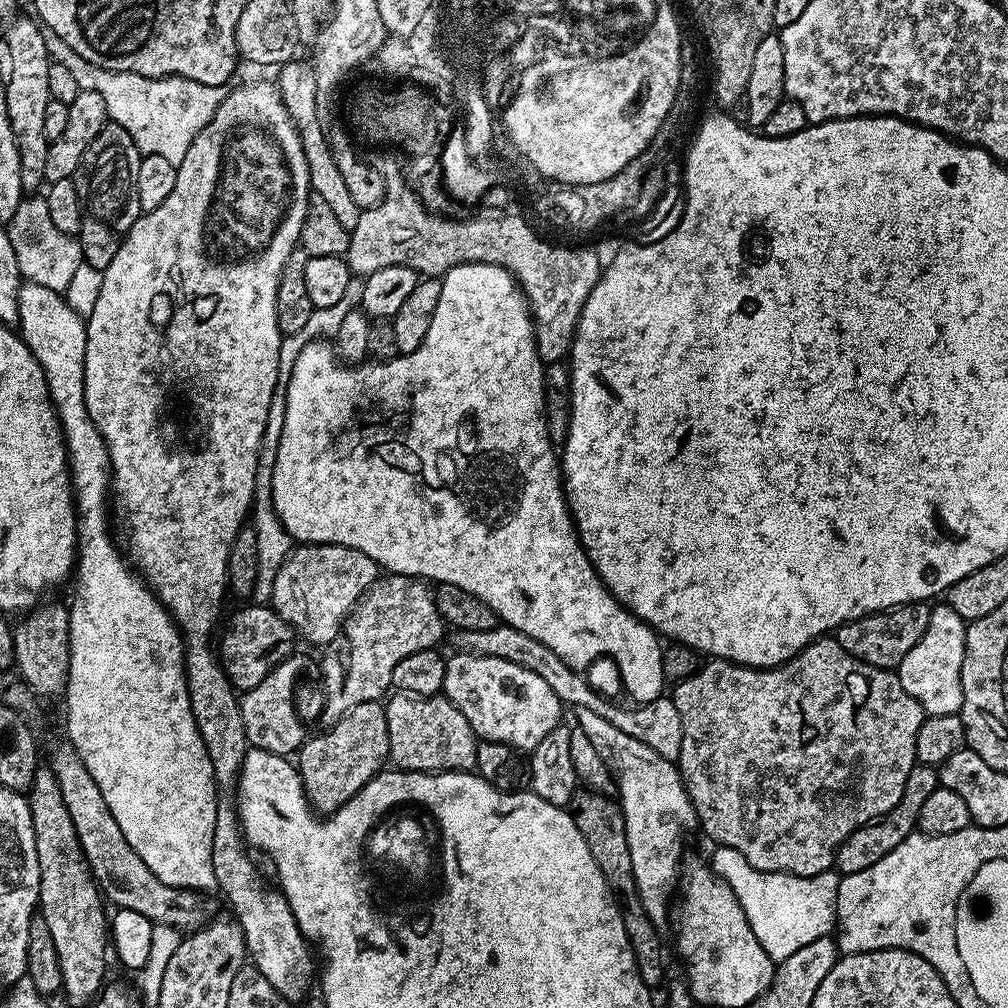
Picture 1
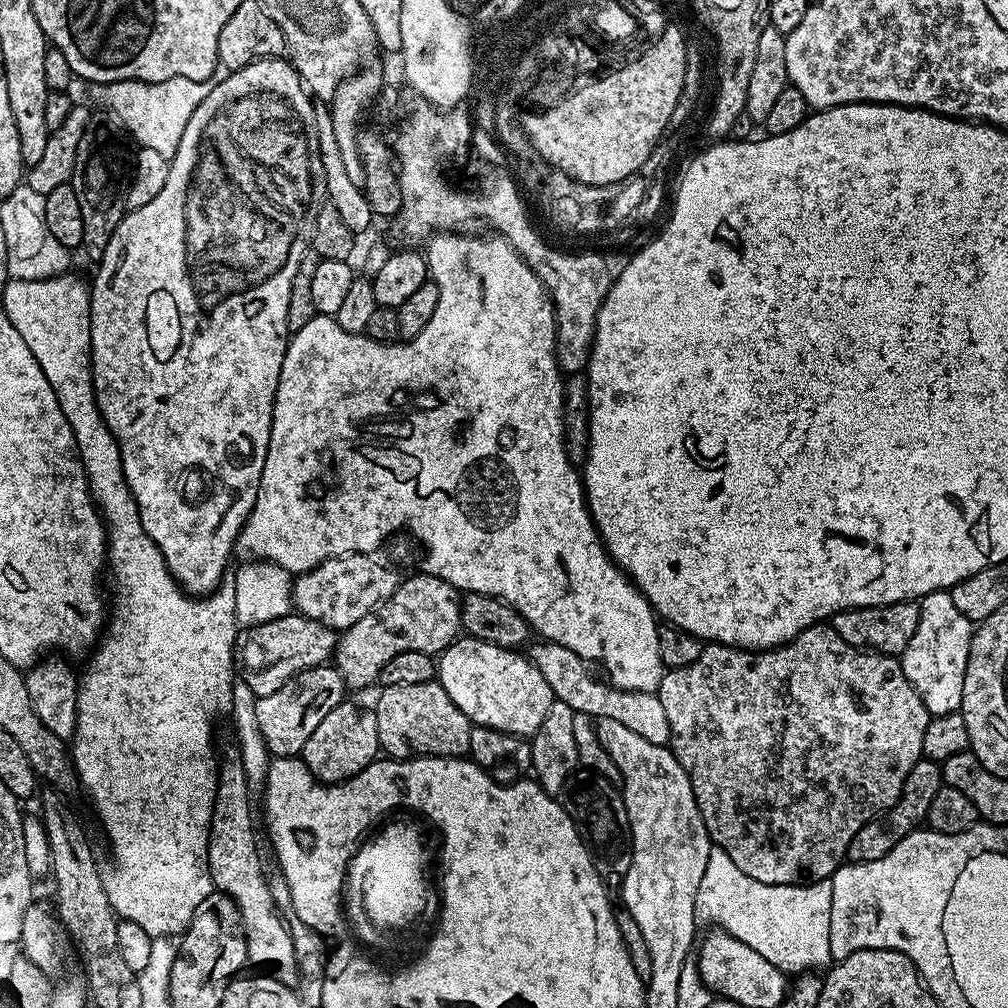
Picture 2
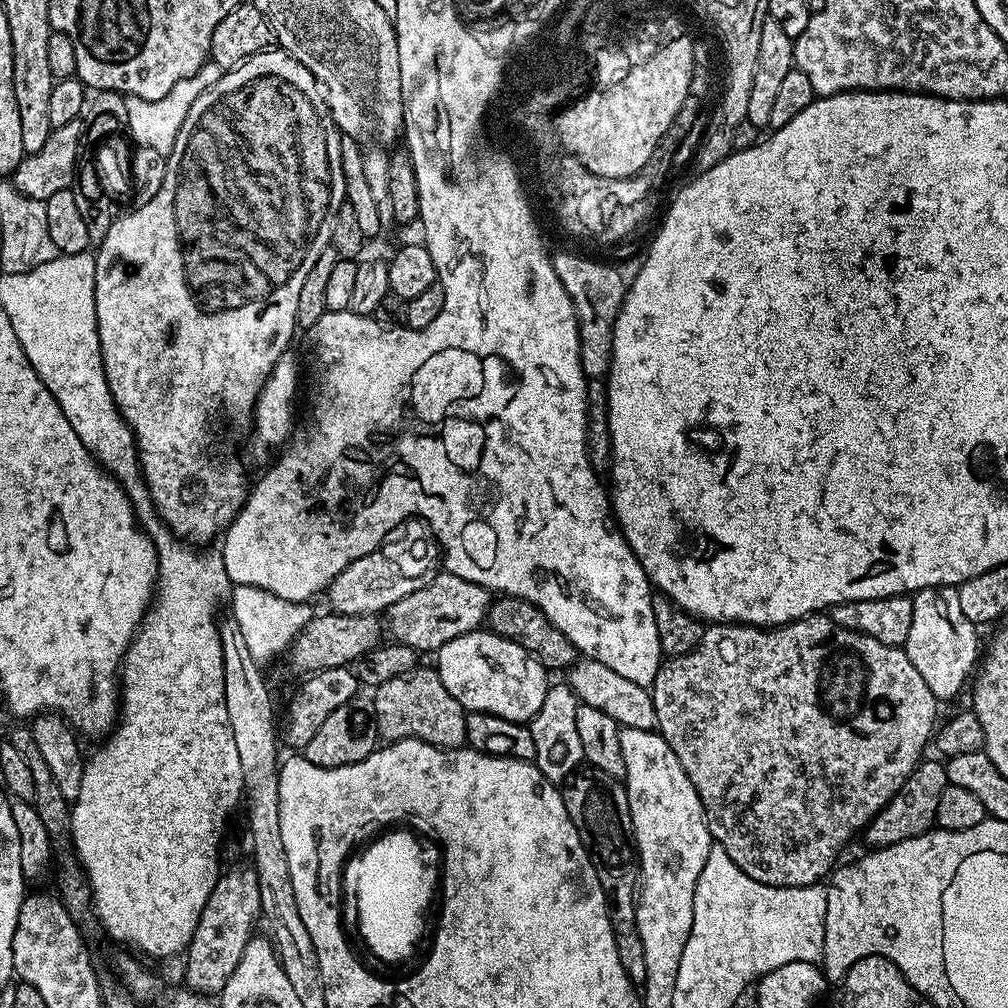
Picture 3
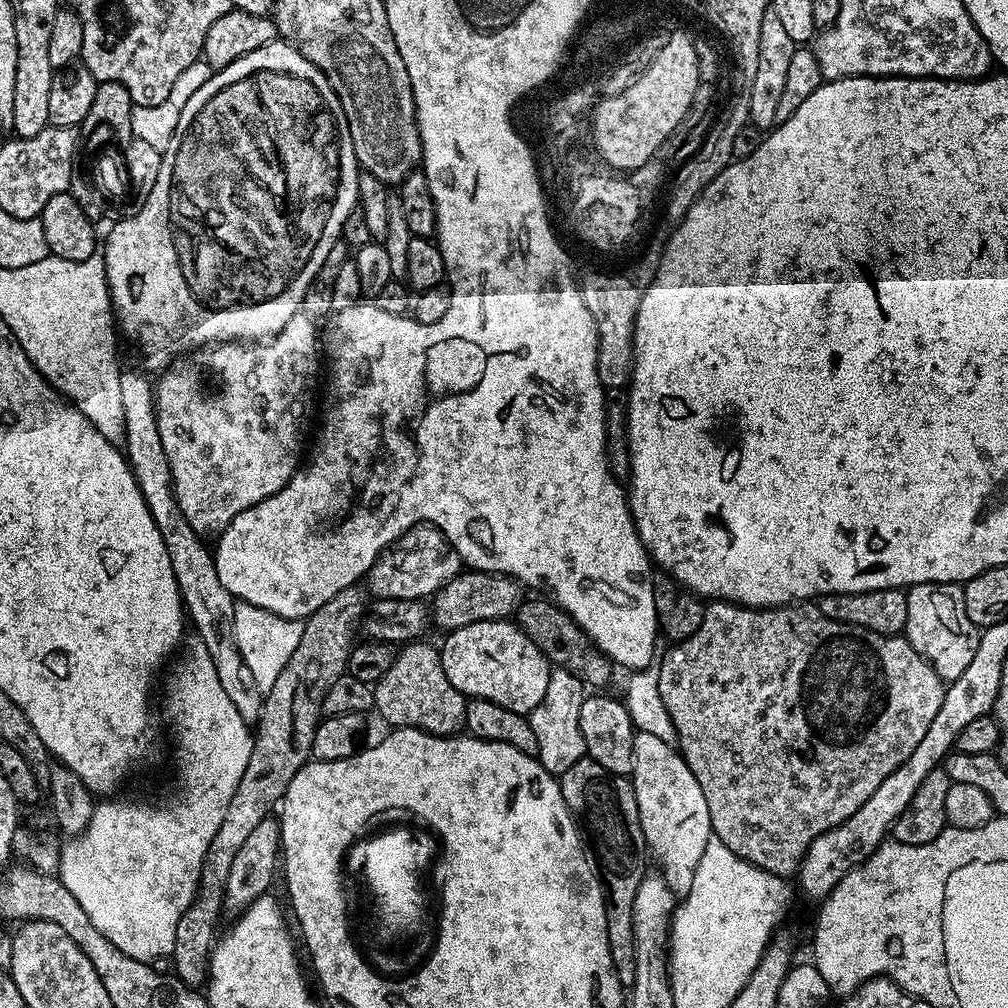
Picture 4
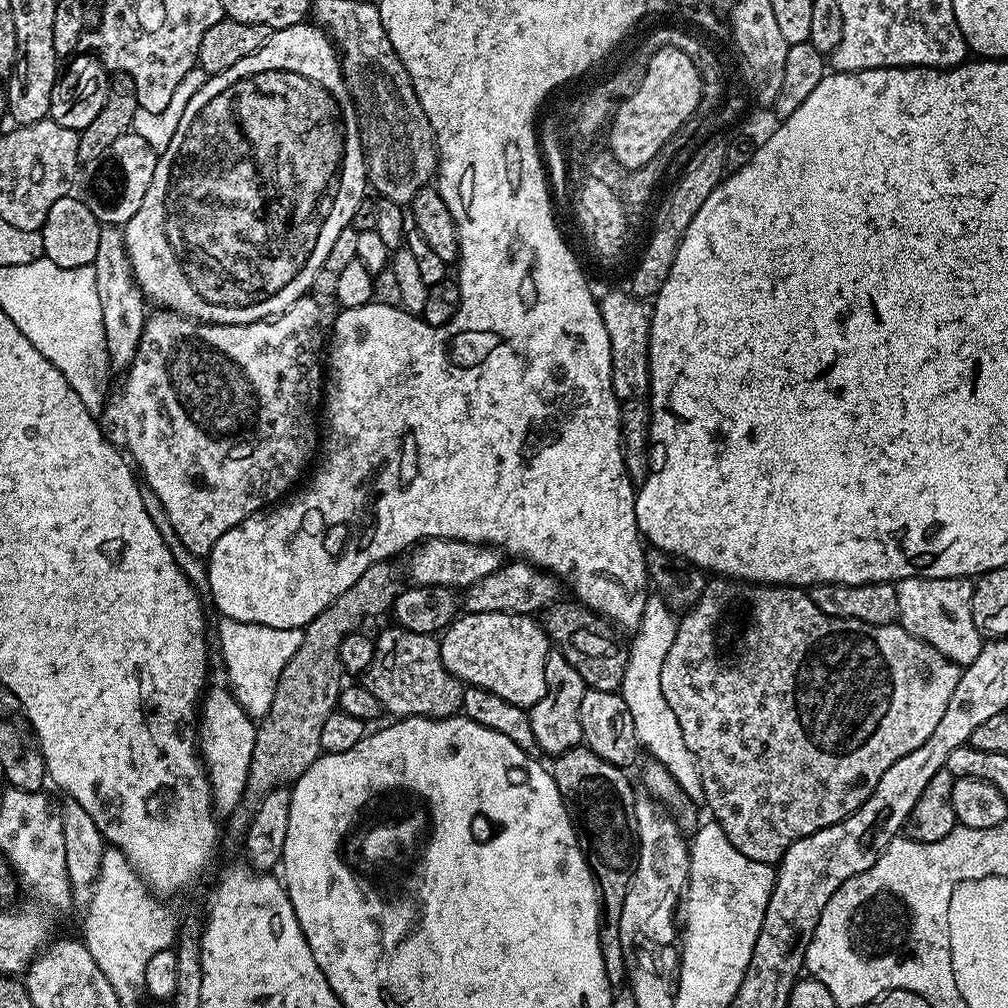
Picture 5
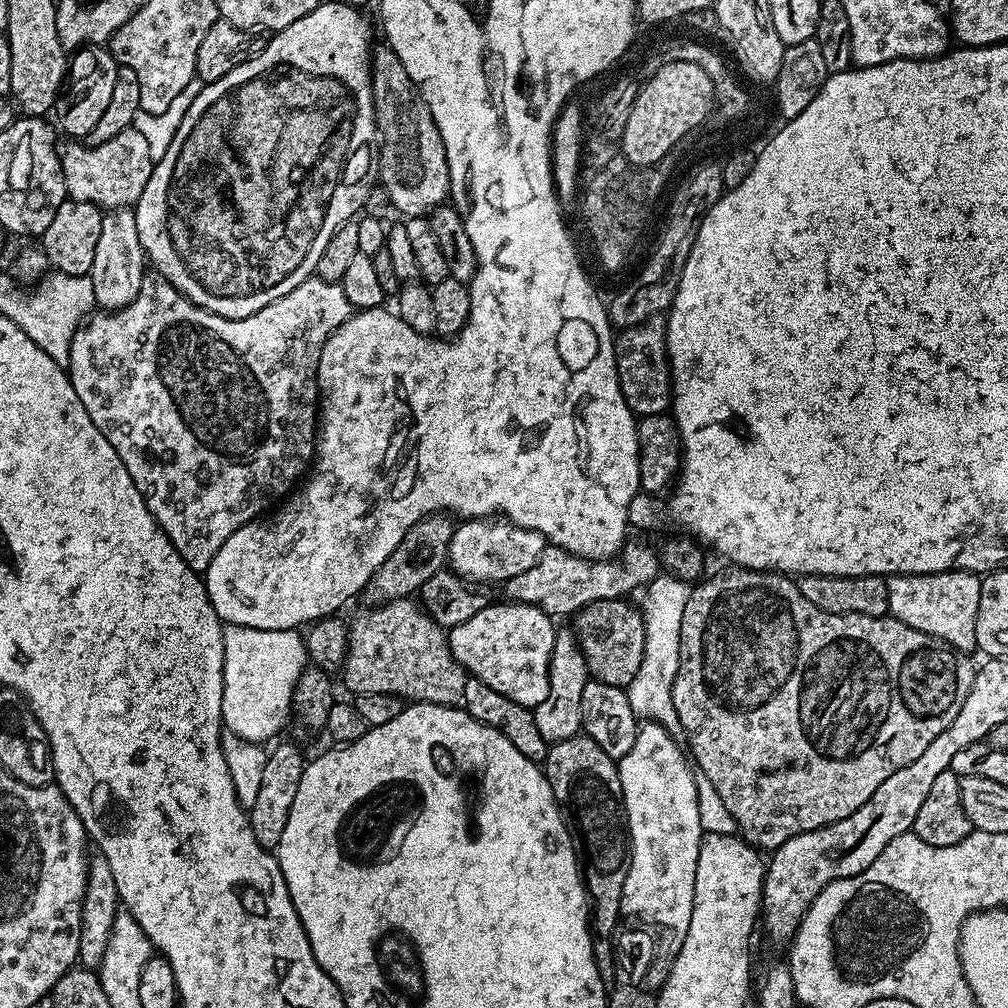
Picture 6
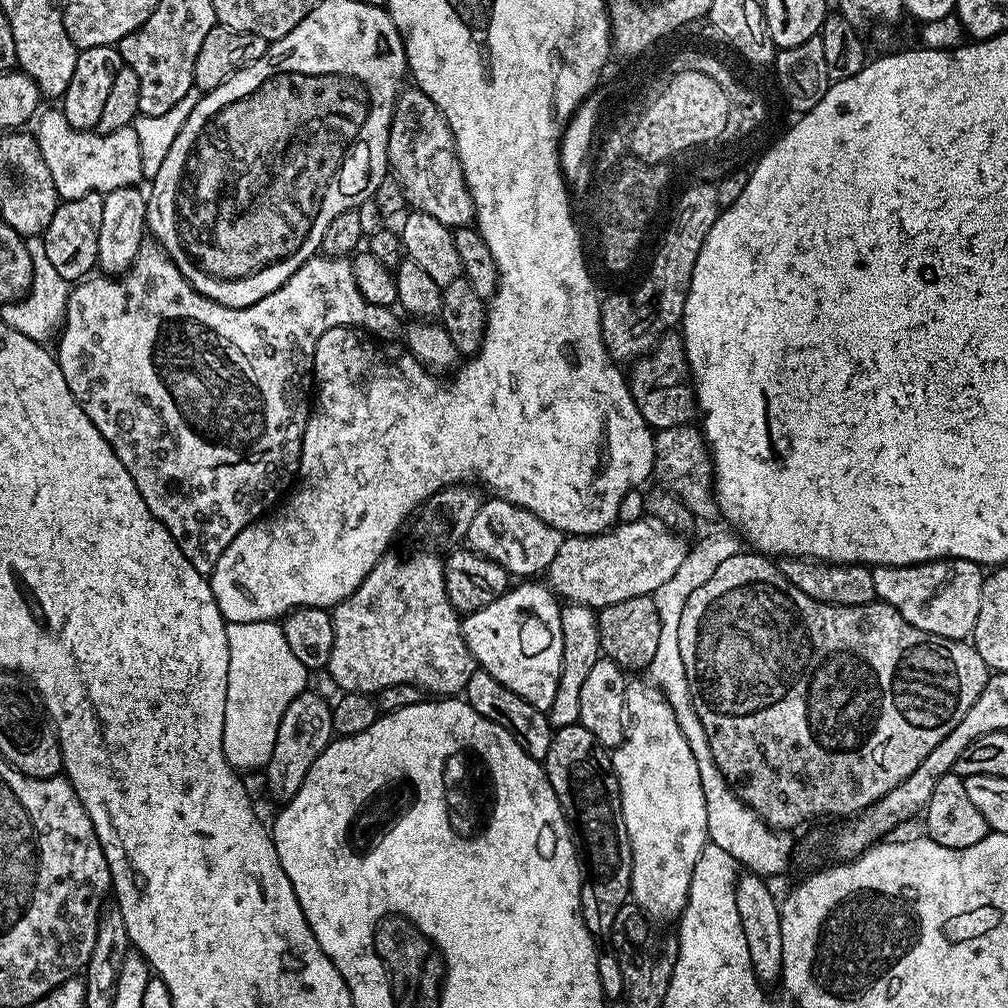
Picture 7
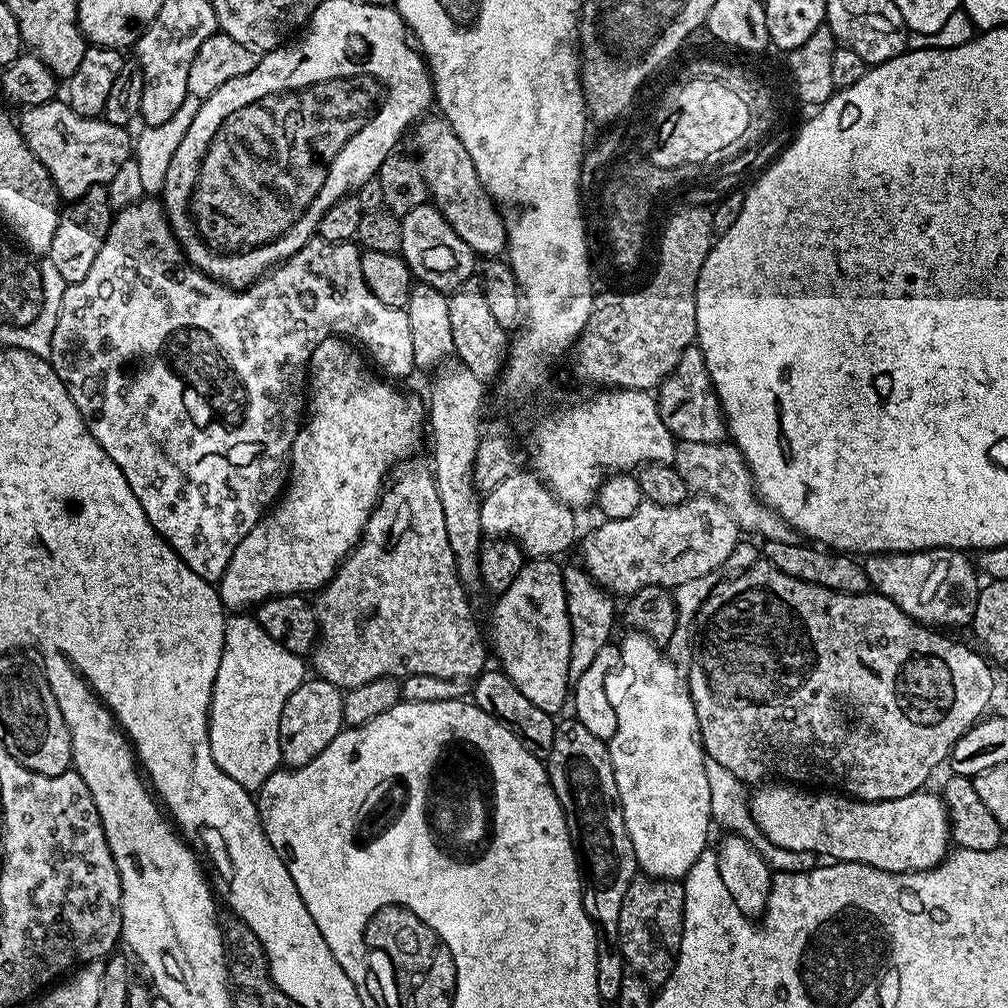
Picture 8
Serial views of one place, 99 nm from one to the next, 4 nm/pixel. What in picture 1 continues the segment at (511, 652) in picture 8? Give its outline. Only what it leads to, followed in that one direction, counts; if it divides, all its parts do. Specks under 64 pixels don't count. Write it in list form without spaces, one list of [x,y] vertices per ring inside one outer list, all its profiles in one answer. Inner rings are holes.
[[[466,652],[449,655],[444,665],[442,692],[454,707],[462,710],[481,741],[493,740],[511,748],[531,750],[562,722],[558,694],[538,674],[514,666],[506,658],[470,656]]]

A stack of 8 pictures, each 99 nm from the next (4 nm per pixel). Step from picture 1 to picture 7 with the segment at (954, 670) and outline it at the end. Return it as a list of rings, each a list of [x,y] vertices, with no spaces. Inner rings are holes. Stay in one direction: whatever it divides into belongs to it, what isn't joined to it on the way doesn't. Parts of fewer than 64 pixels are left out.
[[[931,560],[928,564],[911,564],[910,566],[876,566],[872,568],[874,590],[877,601],[888,604],[918,630],[938,634],[942,638],[967,641],[978,622],[978,606],[982,602],[982,586],[985,569],[969,560]]]

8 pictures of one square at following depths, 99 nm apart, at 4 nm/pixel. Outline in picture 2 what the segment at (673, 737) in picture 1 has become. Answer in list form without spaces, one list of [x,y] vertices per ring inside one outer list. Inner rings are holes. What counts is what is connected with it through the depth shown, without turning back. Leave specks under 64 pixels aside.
[[[551,642],[536,643],[540,644],[534,645],[535,643],[533,643],[527,649],[526,655],[538,670],[538,674],[542,674],[542,678],[546,678],[546,686],[550,686],[555,699],[566,702],[566,706],[570,706],[575,713],[581,712],[593,718],[614,718],[614,722],[622,722],[622,726],[627,726],[629,730],[634,730],[634,734],[639,734],[641,738],[646,738],[646,742],[663,745],[669,743],[670,718],[666,718],[666,709],[662,707],[662,702],[656,692],[628,692],[625,688],[613,686],[607,679],[604,679],[605,681],[595,680],[592,677],[591,670],[588,669],[591,667],[581,656],[574,654],[574,650],[566,650],[566,646]]]

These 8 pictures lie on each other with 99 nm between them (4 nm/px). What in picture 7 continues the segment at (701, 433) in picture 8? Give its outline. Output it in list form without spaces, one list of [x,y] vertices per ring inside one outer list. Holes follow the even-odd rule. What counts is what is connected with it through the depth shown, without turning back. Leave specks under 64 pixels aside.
[[[679,331],[665,332],[651,352],[641,356],[631,368],[632,373],[629,371],[626,376],[628,389],[649,428],[687,424],[697,415],[696,390],[690,383],[684,337]]]

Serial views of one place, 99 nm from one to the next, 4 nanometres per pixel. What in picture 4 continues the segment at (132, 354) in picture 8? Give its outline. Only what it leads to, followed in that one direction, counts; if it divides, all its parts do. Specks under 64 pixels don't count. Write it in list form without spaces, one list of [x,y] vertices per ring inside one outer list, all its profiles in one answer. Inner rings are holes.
[[[303,310],[296,313],[295,316],[290,318],[290,322],[286,322],[286,326],[282,326],[282,330],[278,330],[278,334],[269,336],[268,339],[259,342],[229,342],[226,344],[214,344],[211,346],[200,346],[195,350],[189,351],[187,354],[181,355],[164,373],[160,376],[160,381],[154,384],[154,409],[156,413],[156,426],[158,428],[158,434],[162,440],[162,450],[165,451],[165,456],[168,459],[168,466],[172,471],[172,489],[176,491],[176,501],[178,506],[182,510],[182,514],[186,518],[186,522],[190,522],[190,526],[197,532],[201,538],[208,538],[208,535],[213,532],[213,534],[219,534],[228,527],[228,524],[234,519],[238,514],[242,514],[242,510],[246,510],[250,506],[254,506],[258,502],[262,502],[266,498],[270,498],[278,490],[282,490],[282,486],[286,486],[286,482],[290,482],[290,478],[295,474],[297,468],[301,467],[302,457],[306,452],[306,444],[304,448],[304,439],[308,436],[308,427],[314,424],[314,416],[312,420],[312,407],[317,407],[318,404],[318,388],[316,392],[316,371],[321,371],[322,368],[322,352],[318,347],[318,324],[316,328],[317,321],[311,316],[307,316]]]

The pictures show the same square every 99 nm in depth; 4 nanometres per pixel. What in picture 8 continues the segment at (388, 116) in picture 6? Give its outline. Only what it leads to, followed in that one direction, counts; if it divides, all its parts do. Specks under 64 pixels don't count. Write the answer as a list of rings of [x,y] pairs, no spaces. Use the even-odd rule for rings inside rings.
[[[428,114],[415,121],[411,136],[411,151],[420,162],[431,203],[444,215],[446,222],[454,226],[454,234],[458,234],[473,252],[485,252],[483,255],[488,258],[499,257],[508,242],[506,220],[500,217],[497,201],[482,186],[480,172],[474,170],[474,162],[470,154],[466,154],[466,146],[462,146],[458,134],[454,134],[443,116]]]

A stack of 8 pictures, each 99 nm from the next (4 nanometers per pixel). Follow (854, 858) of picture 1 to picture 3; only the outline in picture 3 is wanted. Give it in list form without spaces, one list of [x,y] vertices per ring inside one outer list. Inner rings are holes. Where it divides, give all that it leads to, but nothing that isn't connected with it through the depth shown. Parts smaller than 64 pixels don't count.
[[[921,759],[908,781],[901,786],[900,793],[863,829],[862,836],[868,839],[869,849],[894,846],[898,842],[906,842],[906,838],[918,838],[924,832],[933,831],[938,801],[942,799],[942,790],[946,790],[949,783],[944,764],[939,759],[928,759]]]

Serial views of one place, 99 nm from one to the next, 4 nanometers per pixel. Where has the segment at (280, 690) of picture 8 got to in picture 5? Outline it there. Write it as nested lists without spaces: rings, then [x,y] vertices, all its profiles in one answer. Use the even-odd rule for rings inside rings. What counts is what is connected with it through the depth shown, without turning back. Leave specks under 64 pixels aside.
[[[227,618],[219,622],[220,652],[224,655],[224,668],[228,671],[227,683],[232,697],[249,716],[263,718],[268,715],[270,704],[274,702],[274,690],[282,670],[286,670],[286,662],[290,662],[290,658],[298,654],[298,646],[302,646],[304,629],[275,628]]]

